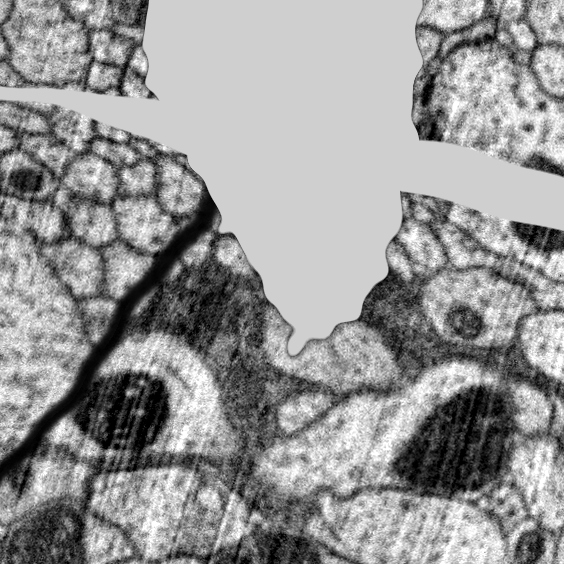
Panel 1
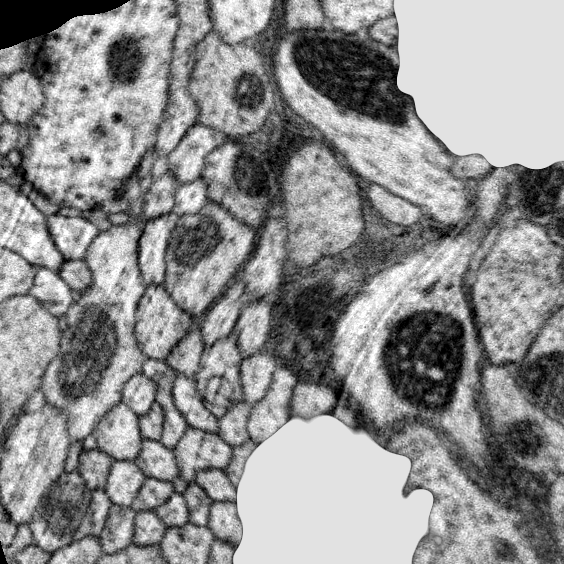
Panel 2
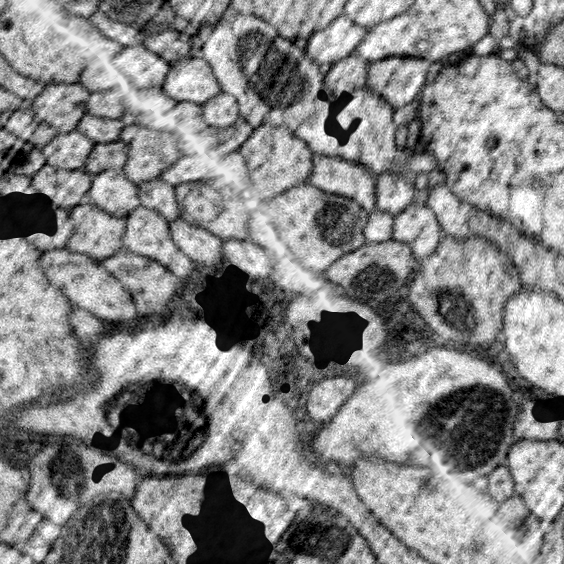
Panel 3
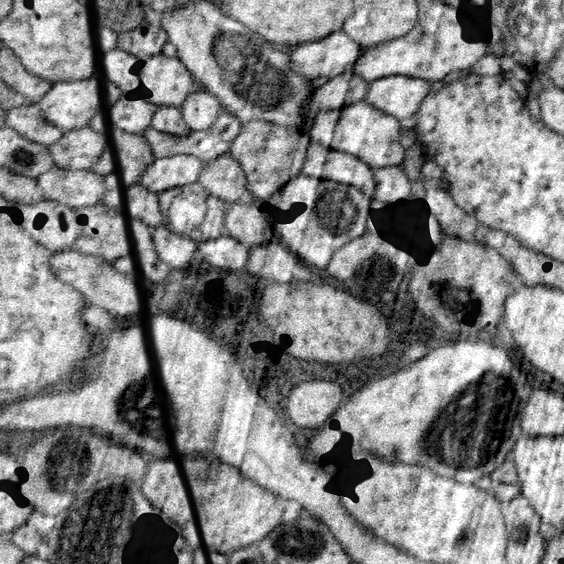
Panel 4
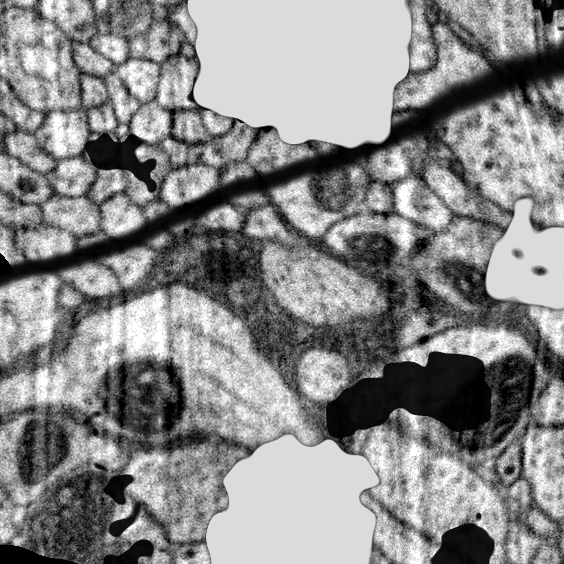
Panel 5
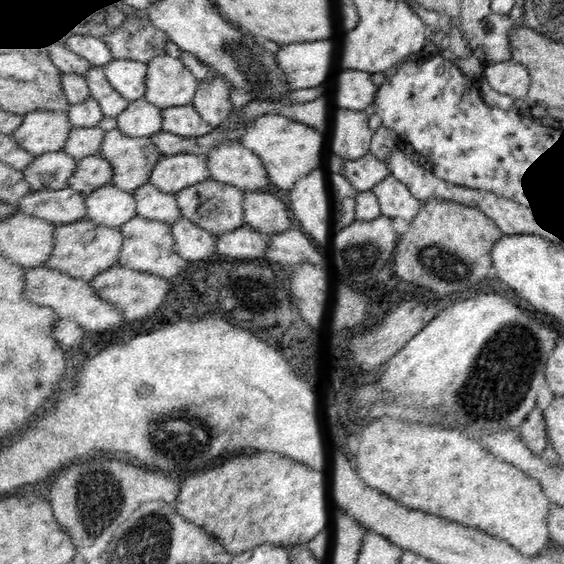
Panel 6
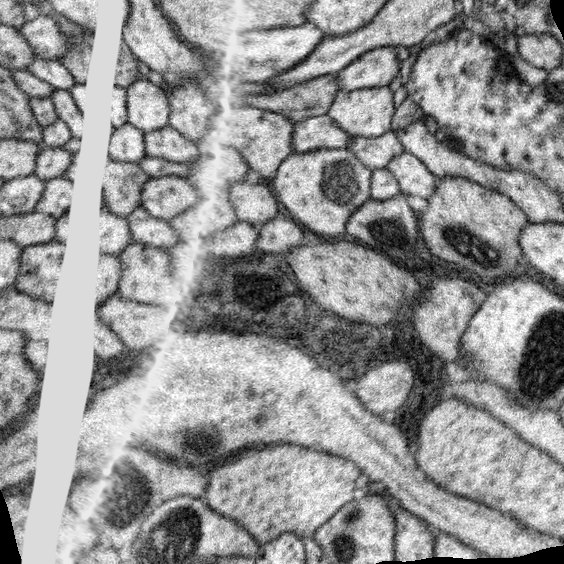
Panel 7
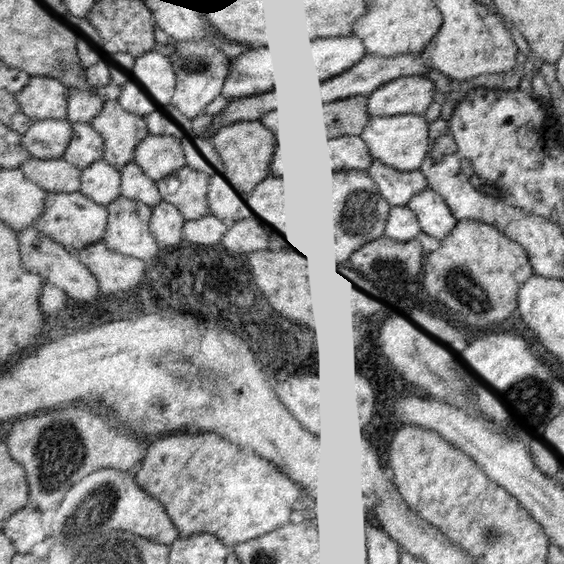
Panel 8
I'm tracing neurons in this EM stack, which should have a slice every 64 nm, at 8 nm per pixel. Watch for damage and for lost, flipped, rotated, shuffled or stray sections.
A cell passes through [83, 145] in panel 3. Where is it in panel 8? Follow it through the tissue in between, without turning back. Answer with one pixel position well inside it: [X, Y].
[48, 138]

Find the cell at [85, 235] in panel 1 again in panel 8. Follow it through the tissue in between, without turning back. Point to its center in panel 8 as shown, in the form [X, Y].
[53, 174]

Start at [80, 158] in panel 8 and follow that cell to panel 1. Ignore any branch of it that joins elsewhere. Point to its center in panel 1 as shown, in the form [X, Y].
[137, 181]

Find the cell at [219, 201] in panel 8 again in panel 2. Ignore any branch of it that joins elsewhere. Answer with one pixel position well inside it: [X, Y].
[219, 320]

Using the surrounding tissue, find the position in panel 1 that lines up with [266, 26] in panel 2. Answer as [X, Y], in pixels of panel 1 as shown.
[525, 361]

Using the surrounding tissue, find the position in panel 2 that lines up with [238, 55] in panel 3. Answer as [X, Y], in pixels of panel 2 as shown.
[80, 395]

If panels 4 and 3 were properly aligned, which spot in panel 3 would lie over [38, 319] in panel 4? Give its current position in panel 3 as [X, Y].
[18, 318]

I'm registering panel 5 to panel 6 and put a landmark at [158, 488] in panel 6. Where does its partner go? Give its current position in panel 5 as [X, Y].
[109, 450]

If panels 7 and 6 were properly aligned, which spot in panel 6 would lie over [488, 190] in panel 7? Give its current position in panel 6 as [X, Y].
[464, 203]

